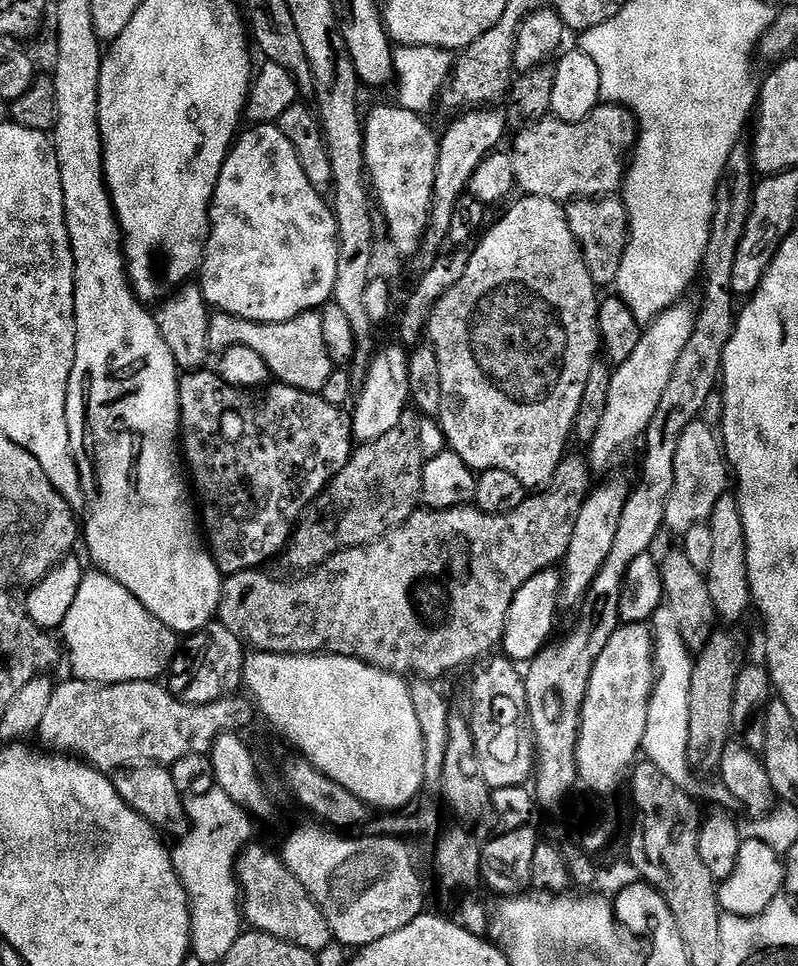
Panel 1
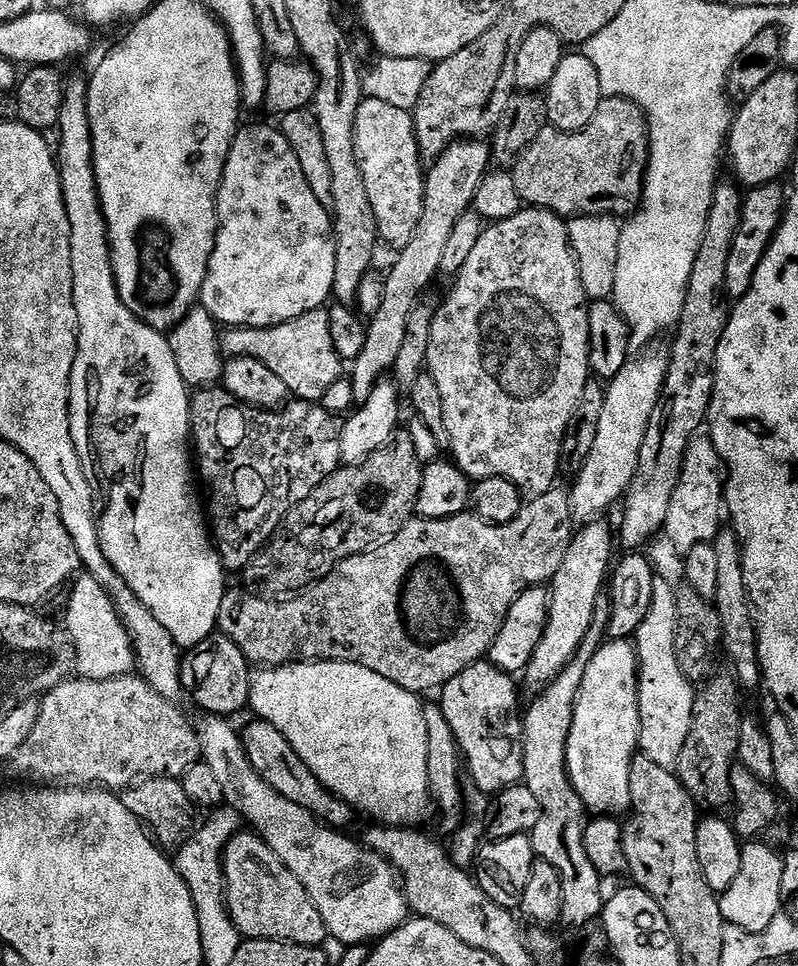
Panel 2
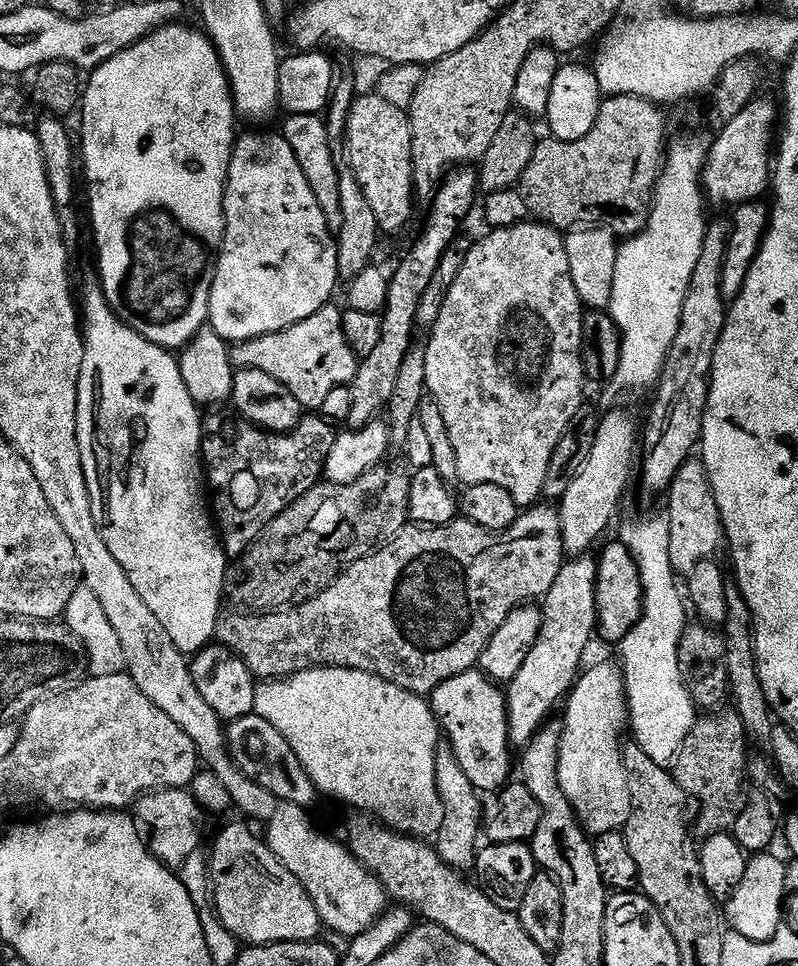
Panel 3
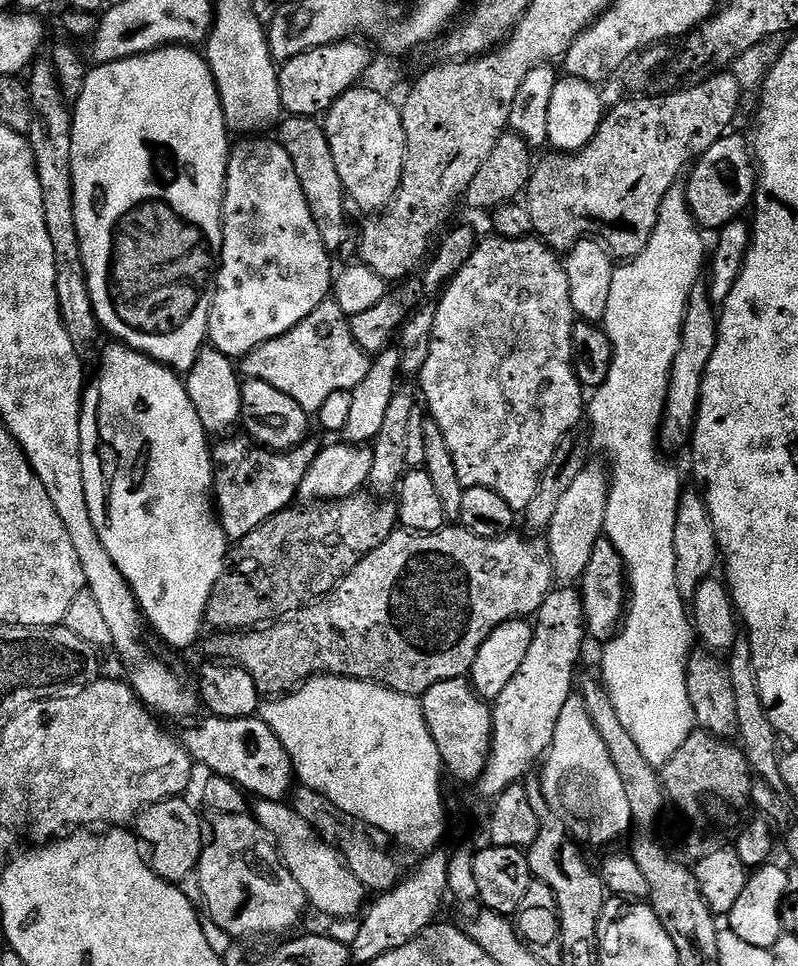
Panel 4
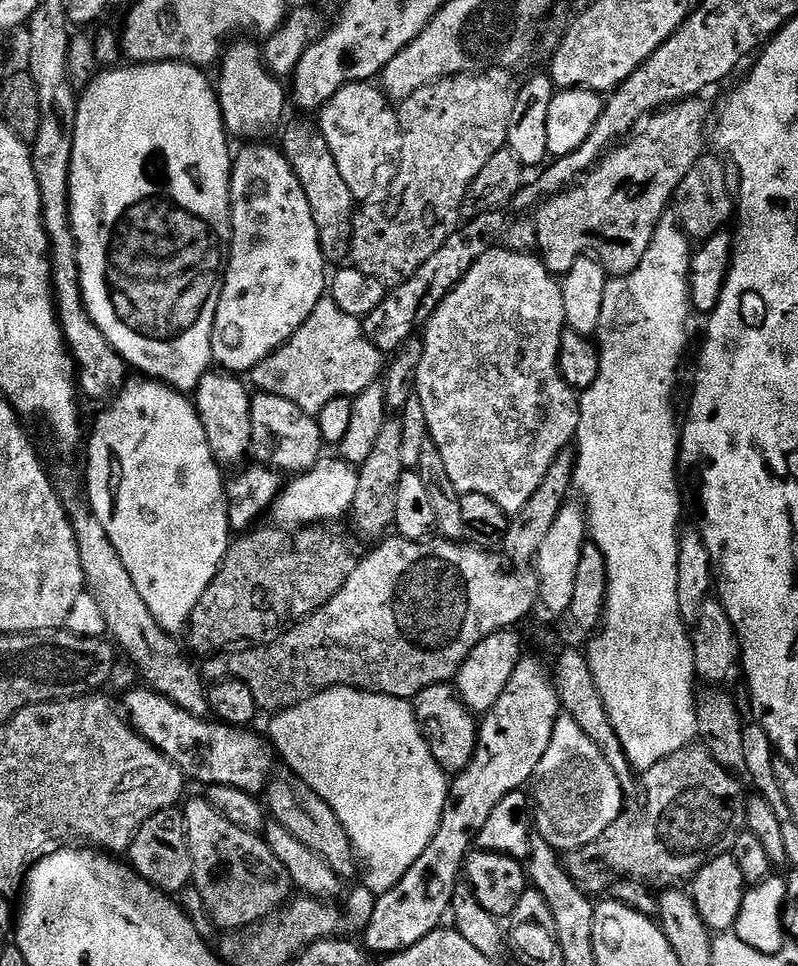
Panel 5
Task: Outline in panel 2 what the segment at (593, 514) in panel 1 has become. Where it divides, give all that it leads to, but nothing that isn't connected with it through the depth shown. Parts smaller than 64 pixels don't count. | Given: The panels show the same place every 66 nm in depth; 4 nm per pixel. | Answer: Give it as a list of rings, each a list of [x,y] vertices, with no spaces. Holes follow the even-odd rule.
[[[604,518],[594,520],[573,535],[570,550],[566,550],[566,558],[562,558],[562,566],[558,566],[558,574],[554,574],[550,582],[546,630],[542,634],[542,642],[538,642],[528,667],[522,673],[523,687],[528,687],[529,693],[541,692],[551,680],[562,674],[564,667],[576,656],[594,622],[596,604],[602,599],[603,592],[600,591],[603,588],[605,591],[614,564],[614,528],[606,521]]]

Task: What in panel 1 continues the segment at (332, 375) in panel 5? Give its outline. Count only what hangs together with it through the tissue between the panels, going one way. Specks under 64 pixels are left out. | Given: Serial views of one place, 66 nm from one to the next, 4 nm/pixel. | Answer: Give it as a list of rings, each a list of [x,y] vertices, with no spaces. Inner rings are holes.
[[[213,311],[211,313],[209,353],[219,354],[230,346],[250,346],[266,362],[269,373],[279,383],[294,386],[303,392],[319,393],[326,386],[334,366],[330,354],[326,354],[326,341],[322,334],[322,318],[319,311],[303,312],[290,322],[250,322],[234,314]]]

